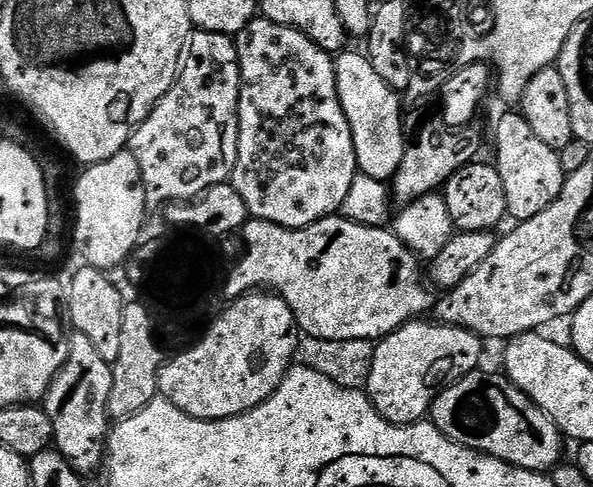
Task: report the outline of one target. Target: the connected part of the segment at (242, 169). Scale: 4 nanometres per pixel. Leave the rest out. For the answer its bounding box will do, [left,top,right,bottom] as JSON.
[230,19,357,229]

